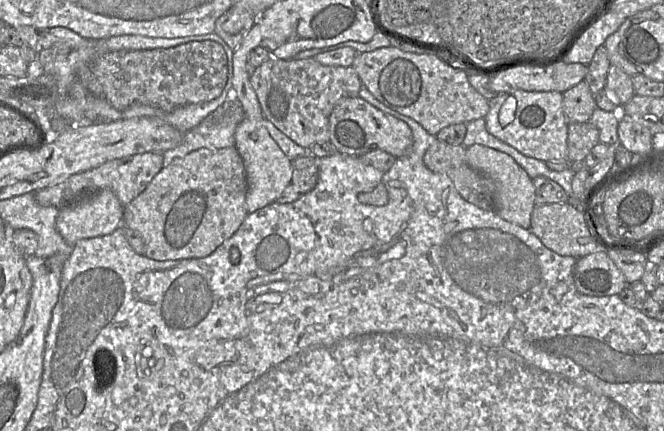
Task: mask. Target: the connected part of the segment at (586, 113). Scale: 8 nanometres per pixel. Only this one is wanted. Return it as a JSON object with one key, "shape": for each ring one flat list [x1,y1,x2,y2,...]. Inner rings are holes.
{"shape":[[585,79,563,93,563,112,569,123,589,122,596,107]]}

